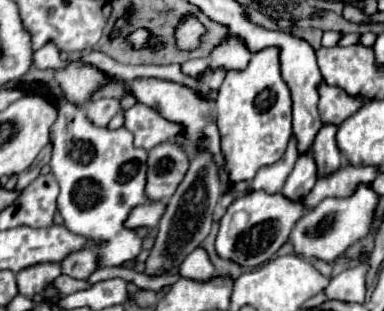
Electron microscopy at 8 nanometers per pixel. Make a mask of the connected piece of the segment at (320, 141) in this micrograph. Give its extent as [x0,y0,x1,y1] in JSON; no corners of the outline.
[313,125,343,177]

